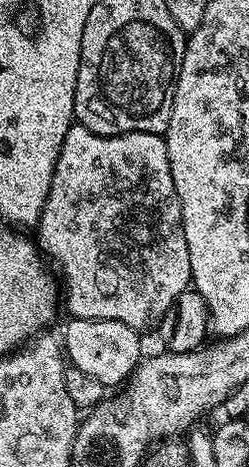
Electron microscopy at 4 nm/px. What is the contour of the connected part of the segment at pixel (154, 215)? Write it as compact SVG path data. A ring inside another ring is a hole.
M76 123L70 125L55 163L51 187L41 212L41 220L35 229L35 237L42 254L46 258L51 257L60 266L58 274L61 278L63 305L64 308L66 305L72 318L111 319L138 331L145 331L148 325L156 326L173 306L175 299L179 299L179 295L190 288L193 280L191 255L187 251L187 239L183 235L181 222L181 200L171 179L171 163L167 159L164 136L160 133L120 133L117 137L100 137L87 127Z

